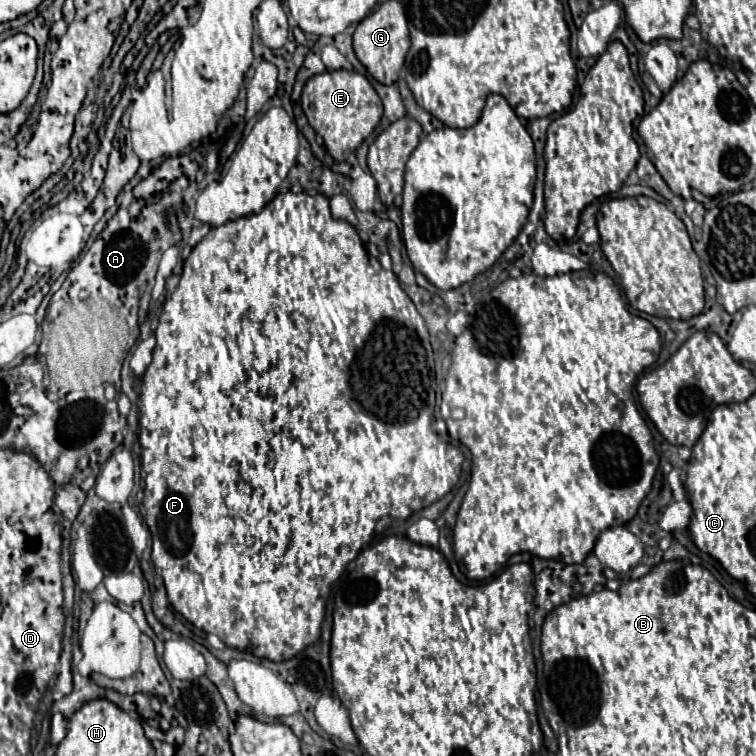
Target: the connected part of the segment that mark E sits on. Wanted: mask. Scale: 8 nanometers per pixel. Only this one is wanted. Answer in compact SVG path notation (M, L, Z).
M336 70L312 76L306 82L302 90L302 110L316 134L324 138L324 144L334 160L342 162L362 144L364 138L372 134L376 124L380 122L382 100L374 92L366 76L348 70Z

